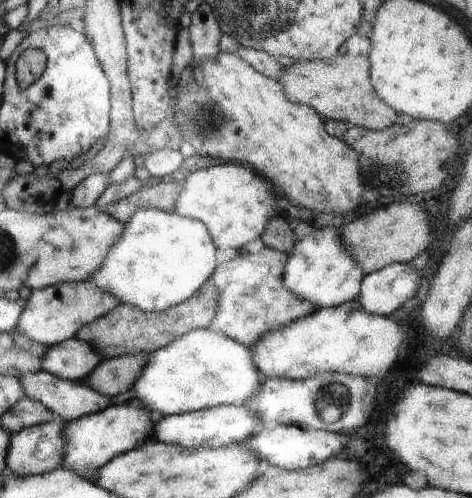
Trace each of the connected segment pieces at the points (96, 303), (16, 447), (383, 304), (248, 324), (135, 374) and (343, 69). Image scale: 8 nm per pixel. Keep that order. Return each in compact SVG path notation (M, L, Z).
M90 282L48 286L32 291L31 296L25 302L25 310L17 323L16 332L50 348L69 341L84 326L97 321L114 306L116 306L116 298L102 294Z
M58 418L53 422L27 427L18 433L10 434L6 470L10 474L27 476L58 469L64 466L66 445L68 445L68 439L65 438L65 424Z
M394 263L368 274L362 282L361 306L369 314L391 317L408 298L416 294L418 274L410 265Z
M262 248L257 254L240 251L227 255L210 280L221 290L218 314L208 326L248 347L257 348L278 330L309 317L316 308L286 288L284 273L288 254Z
M143 354L104 359L83 381L104 397L113 398L129 391L143 374L144 367Z
M338 56L332 60L298 60L288 70L288 74L282 76L282 86L286 86L284 92L290 98L294 98L294 102L314 106L314 110L318 110L322 118L334 118L372 130L384 130L396 120L394 110L382 104L382 100L374 94L368 80L368 60L364 56Z

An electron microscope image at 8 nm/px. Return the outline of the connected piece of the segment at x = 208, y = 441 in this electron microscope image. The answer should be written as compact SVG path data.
M217 405L195 412L158 417L152 434L153 439L165 444L182 446L186 449L202 449L242 444L249 435L262 428L264 424L255 413L248 411L246 406Z

